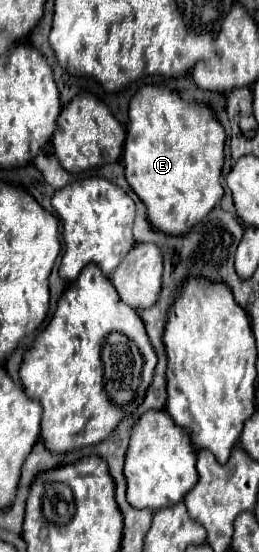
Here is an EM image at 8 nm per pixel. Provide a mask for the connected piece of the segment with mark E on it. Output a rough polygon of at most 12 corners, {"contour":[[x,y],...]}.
{"contour":[[143,85],[125,177],[183,235],[223,197],[211,105]]}

